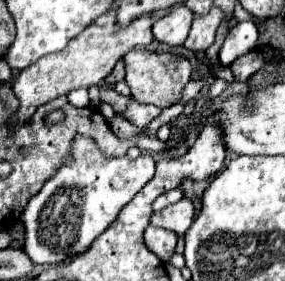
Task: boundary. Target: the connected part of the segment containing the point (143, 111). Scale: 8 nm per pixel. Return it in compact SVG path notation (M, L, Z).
M130 102L130 106L126 108L124 118L130 120L132 124L136 124L138 128L146 128L154 118L158 118L162 112L162 108L152 106L152 104L138 104L138 102Z

